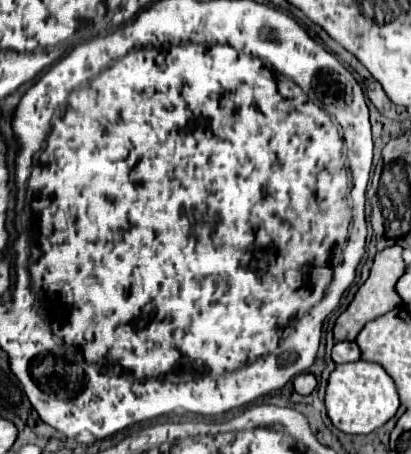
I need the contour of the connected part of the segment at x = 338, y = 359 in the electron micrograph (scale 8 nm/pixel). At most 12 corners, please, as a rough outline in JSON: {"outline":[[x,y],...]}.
{"outline":[[336,342],[332,360],[336,364],[360,358],[356,342]]}

